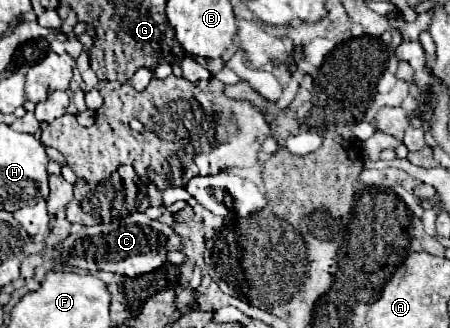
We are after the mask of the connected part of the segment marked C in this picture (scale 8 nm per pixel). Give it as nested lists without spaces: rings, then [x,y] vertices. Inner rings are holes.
[[[135,213],[129,215],[127,219],[115,219],[109,225],[103,223],[93,227],[73,225],[71,233],[61,241],[57,265],[85,271],[109,271],[125,277],[139,277],[159,269],[167,261],[167,253],[171,249],[181,251],[183,245],[185,239],[177,235],[173,227],[161,221],[151,221],[145,213]]]

